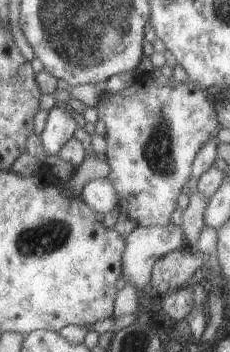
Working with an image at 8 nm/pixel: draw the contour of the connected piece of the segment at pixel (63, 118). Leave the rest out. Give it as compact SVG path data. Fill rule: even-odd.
M54 106L49 112L45 128L39 134L45 154L57 155L60 148L63 148L63 144L79 130L80 127L70 113L70 109L63 110Z

